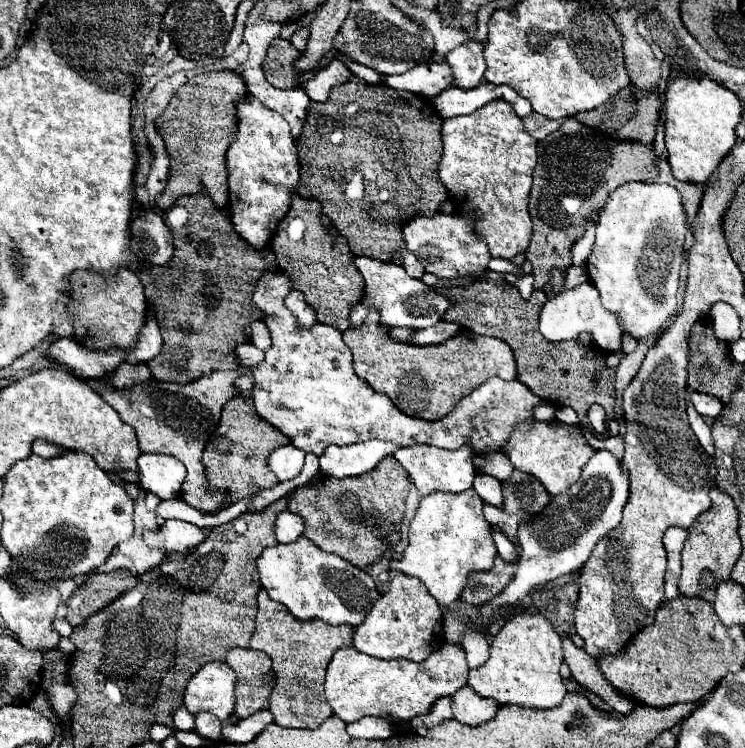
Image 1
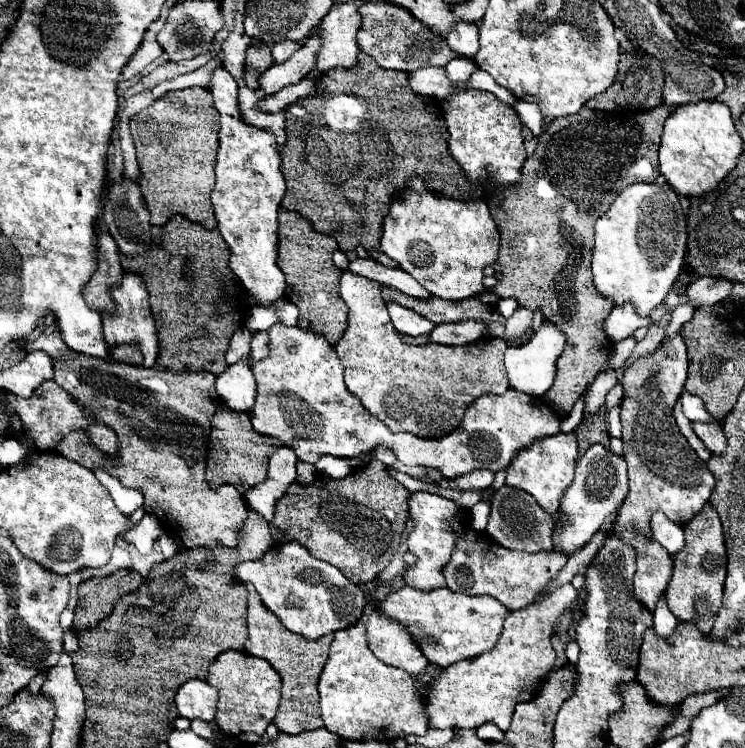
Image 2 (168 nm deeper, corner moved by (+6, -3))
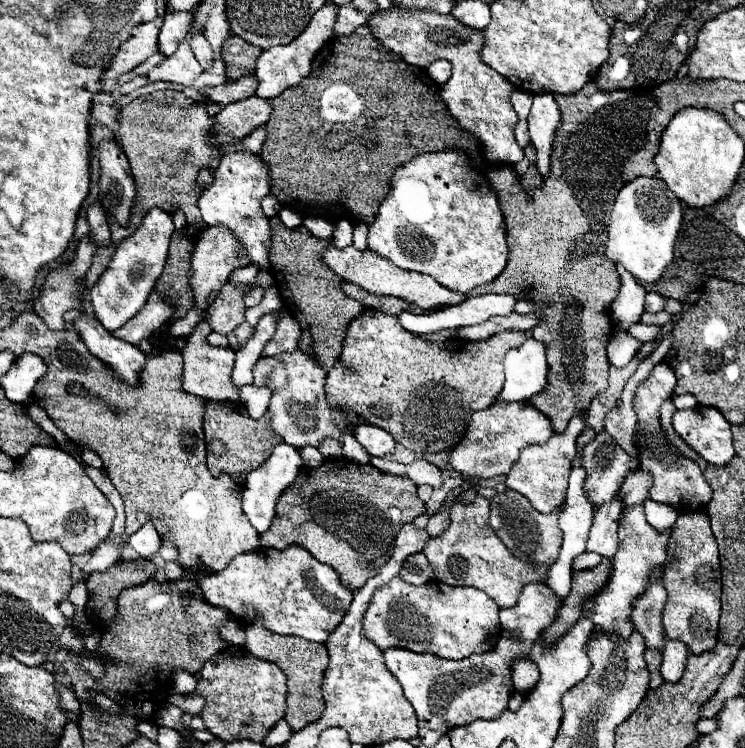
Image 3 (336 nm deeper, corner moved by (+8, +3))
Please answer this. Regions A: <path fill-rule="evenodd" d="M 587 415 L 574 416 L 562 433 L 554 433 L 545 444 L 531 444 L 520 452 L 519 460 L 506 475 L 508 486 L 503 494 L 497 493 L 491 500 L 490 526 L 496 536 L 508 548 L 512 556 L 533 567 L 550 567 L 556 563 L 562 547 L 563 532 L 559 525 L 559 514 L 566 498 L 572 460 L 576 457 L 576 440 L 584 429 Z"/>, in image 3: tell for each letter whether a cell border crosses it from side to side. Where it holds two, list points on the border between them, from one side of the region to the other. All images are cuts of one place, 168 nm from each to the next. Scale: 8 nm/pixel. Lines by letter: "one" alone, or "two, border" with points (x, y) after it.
A: two, border (508, 489), (511, 488), (519, 491), (536, 510), (544, 514), (558, 506), (561, 507)

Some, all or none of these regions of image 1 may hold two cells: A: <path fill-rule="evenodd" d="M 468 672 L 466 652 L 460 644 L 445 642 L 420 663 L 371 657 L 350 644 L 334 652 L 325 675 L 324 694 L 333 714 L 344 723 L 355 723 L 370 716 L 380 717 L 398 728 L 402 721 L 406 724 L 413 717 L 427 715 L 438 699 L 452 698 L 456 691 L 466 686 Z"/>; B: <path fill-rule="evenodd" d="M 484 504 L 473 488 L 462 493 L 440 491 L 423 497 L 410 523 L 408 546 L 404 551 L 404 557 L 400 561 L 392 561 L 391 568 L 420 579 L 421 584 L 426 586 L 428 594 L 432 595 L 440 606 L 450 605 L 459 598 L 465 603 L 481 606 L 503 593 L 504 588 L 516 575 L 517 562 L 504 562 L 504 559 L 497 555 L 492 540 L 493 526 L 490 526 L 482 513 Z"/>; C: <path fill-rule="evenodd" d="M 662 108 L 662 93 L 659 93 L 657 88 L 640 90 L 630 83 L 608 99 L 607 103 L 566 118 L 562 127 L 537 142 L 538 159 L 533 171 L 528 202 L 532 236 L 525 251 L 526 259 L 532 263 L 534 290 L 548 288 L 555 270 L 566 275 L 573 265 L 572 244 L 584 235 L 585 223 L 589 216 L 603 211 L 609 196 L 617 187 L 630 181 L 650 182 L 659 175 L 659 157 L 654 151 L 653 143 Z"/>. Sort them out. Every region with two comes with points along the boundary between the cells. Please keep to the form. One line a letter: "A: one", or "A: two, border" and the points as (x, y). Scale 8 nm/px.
A: one
B: two, border (496, 554), (487, 570), (473, 570), (466, 577), (460, 597)
C: two, border (574, 118), (596, 129), (611, 133), (615, 137), (639, 140), (644, 144), (652, 144)

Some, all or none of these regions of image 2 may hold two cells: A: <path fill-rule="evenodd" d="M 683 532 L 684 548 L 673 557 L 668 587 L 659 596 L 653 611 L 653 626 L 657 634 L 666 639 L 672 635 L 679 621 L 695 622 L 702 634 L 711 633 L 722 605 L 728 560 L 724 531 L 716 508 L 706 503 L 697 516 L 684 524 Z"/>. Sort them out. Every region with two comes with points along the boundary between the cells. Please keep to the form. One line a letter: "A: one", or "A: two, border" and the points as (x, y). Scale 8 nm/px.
A: two, border (665, 593), (665, 601), (669, 609), (679, 620)

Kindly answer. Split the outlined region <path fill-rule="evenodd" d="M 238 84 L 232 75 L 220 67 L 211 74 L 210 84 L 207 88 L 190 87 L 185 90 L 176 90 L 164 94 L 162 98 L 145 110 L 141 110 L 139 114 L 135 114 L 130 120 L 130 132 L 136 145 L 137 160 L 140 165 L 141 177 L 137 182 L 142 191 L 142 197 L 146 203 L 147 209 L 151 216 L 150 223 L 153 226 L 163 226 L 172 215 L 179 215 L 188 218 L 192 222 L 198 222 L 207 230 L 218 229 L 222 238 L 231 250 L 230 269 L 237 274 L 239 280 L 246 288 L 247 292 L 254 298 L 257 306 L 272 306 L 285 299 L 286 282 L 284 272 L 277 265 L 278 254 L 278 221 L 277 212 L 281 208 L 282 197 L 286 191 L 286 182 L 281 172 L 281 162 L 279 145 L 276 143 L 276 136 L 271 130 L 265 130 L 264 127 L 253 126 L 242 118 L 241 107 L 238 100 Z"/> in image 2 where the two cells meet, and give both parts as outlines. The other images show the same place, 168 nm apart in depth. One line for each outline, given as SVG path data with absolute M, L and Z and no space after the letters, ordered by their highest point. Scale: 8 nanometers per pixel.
M220 67L211 74L208 90L212 92L214 107L220 114L219 148L215 163L215 186L211 192L217 229L231 250L230 269L237 274L247 292L257 306L272 306L285 299L286 282L284 272L277 265L278 221L277 212L281 208L286 182L281 172L279 145L271 130L253 126L242 118L238 100L238 84L232 75Z
M190 87L164 94L162 98L130 120L130 132L136 145L141 177L137 182L151 216L153 226L163 226L172 215L198 222L207 230L217 229L211 192L215 186L215 163L219 148L220 114L214 107L212 92L207 88Z

